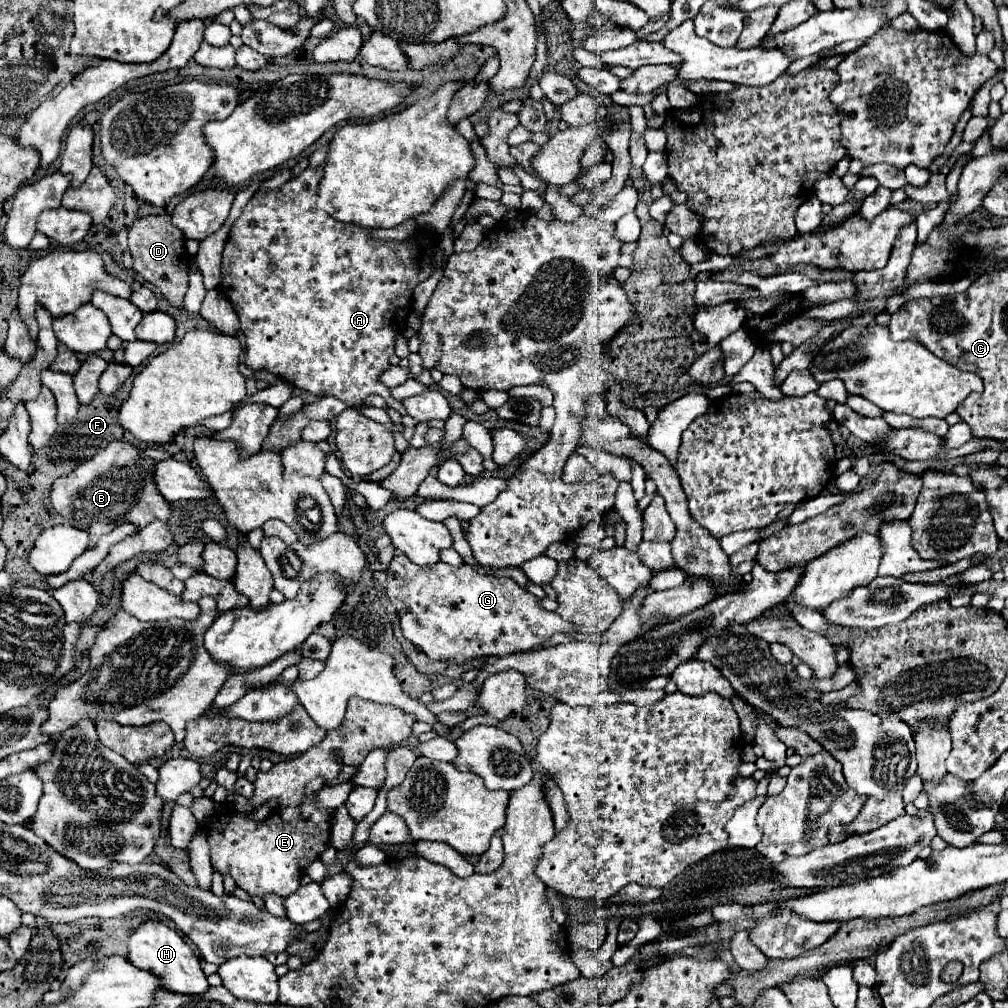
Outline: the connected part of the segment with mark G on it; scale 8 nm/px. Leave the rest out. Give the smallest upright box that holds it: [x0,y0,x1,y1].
[386,553,576,665]

